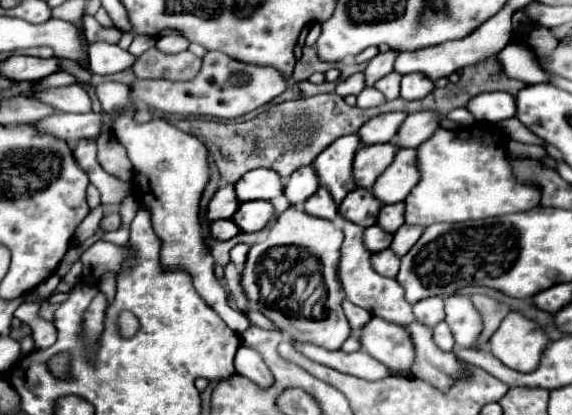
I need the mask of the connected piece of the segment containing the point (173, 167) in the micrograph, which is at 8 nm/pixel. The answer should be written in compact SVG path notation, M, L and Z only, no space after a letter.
M99 83L97 97L107 113L113 115L113 137L127 149L127 157L133 163L135 185L141 193L141 205L151 213L151 223L161 239L161 267L165 271L187 271L193 279L195 291L213 307L219 317L235 331L243 333L253 323L247 313L231 309L227 293L221 281L213 273L213 257L201 237L199 201L209 183L211 171L207 163L207 147L191 133L185 133L165 119L151 119L149 123L137 123L137 107L131 99L129 87L123 83Z

